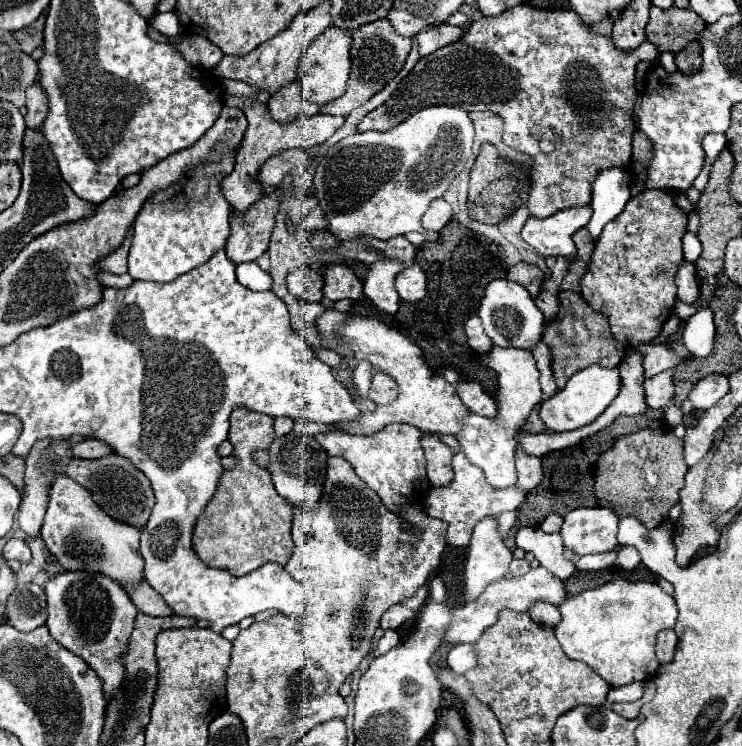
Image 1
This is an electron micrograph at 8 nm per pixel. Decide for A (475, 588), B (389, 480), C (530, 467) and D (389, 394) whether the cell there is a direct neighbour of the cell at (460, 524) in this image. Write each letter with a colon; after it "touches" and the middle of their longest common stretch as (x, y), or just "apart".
A: touches (488, 515)
B: touches (425, 498)
C: touches (521, 488)
D: apart

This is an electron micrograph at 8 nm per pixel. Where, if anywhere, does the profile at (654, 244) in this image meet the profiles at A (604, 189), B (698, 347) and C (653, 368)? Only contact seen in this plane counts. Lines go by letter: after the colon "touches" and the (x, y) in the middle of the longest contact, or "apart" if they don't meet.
A: touches (613, 218)
B: apart
C: touches (643, 343)

